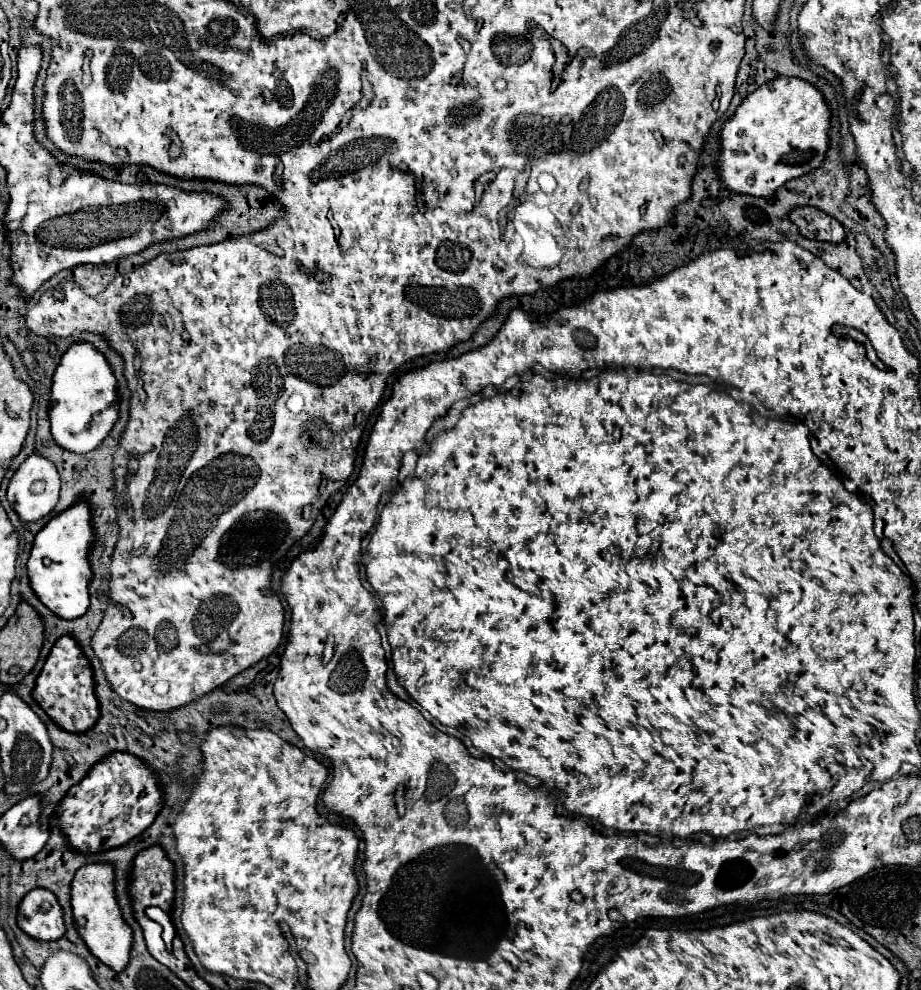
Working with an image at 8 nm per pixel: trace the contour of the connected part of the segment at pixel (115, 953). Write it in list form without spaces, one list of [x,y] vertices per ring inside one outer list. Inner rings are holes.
[[[91,862],[77,870],[71,882],[71,906],[75,918],[83,918],[81,938],[89,950],[109,968],[121,972],[127,966],[129,952],[133,946],[133,928],[125,922],[123,912],[115,900],[115,870],[109,862]]]

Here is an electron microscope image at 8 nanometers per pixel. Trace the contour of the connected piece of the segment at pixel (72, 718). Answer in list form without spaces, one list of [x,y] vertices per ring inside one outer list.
[[[63,636],[51,648],[47,662],[35,682],[33,698],[45,708],[45,712],[67,732],[85,732],[99,718],[99,700],[95,696],[95,678],[91,664],[83,656],[83,648],[73,636]]]

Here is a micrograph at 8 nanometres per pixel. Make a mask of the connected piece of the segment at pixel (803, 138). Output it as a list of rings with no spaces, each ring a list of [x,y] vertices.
[[[775,78],[759,86],[749,94],[737,108],[735,116],[723,124],[721,130],[721,156],[717,160],[723,184],[741,194],[749,196],[771,196],[787,180],[799,178],[815,168],[819,168],[829,150],[829,130],[831,130],[831,108],[825,96],[807,80],[801,78]]]

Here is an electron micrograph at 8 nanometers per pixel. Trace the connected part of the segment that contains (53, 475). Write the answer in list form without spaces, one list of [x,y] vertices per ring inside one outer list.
[[[31,454],[13,474],[7,500],[23,522],[33,522],[47,516],[59,500],[59,472],[51,460]]]

